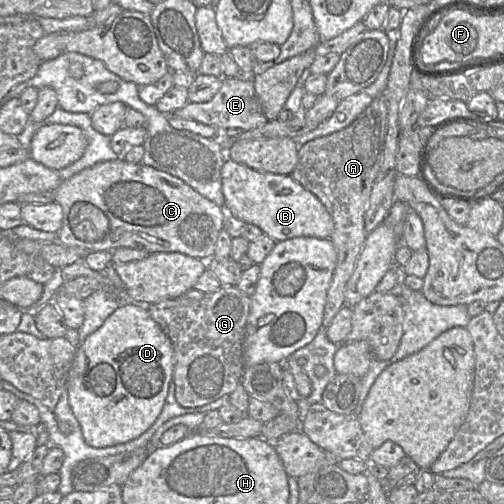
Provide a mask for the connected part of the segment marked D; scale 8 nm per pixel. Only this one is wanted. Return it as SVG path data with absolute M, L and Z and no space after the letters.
M142 304L120 305L104 324L76 349L68 374L69 405L79 422L85 442L95 448L130 442L145 433L161 414L174 373L171 341Z

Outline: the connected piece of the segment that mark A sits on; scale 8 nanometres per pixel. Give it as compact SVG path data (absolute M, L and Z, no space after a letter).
M381 94L373 98L349 126L308 141L298 148L297 165L291 176L322 202L334 222L330 239L337 252L337 264L326 297L322 322L325 329L346 305L345 288L368 235L364 216L383 159L387 128L388 109Z

